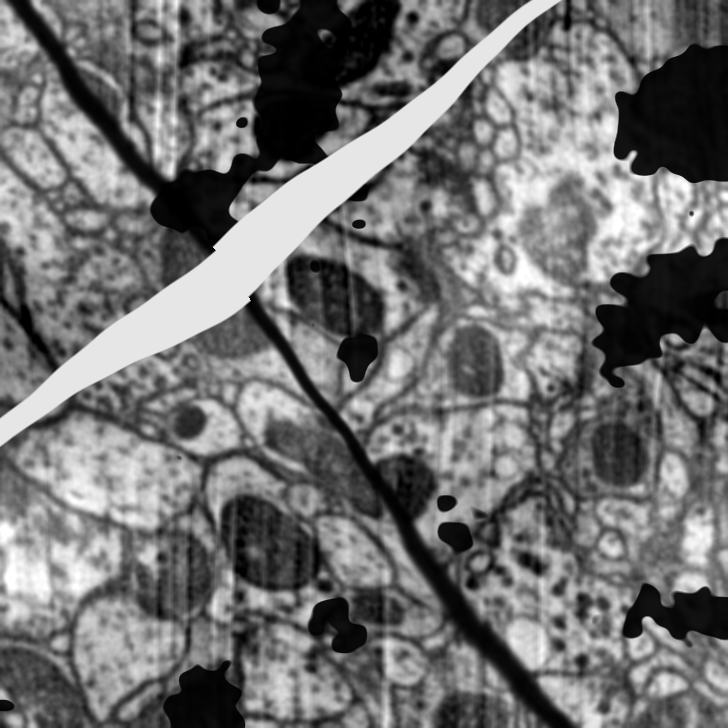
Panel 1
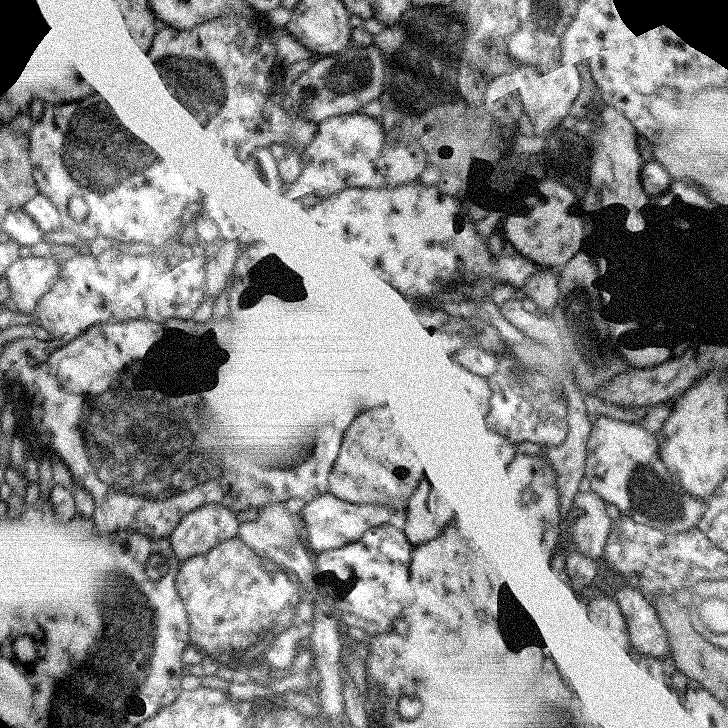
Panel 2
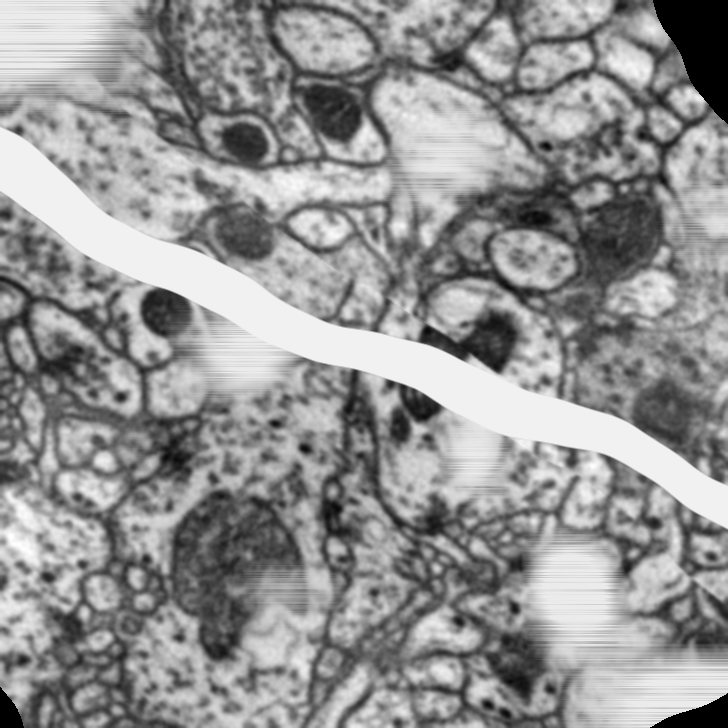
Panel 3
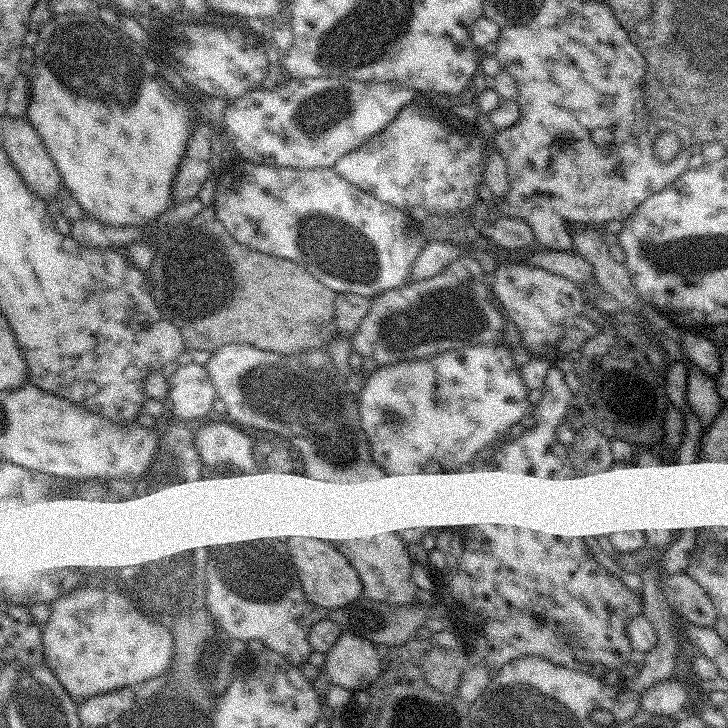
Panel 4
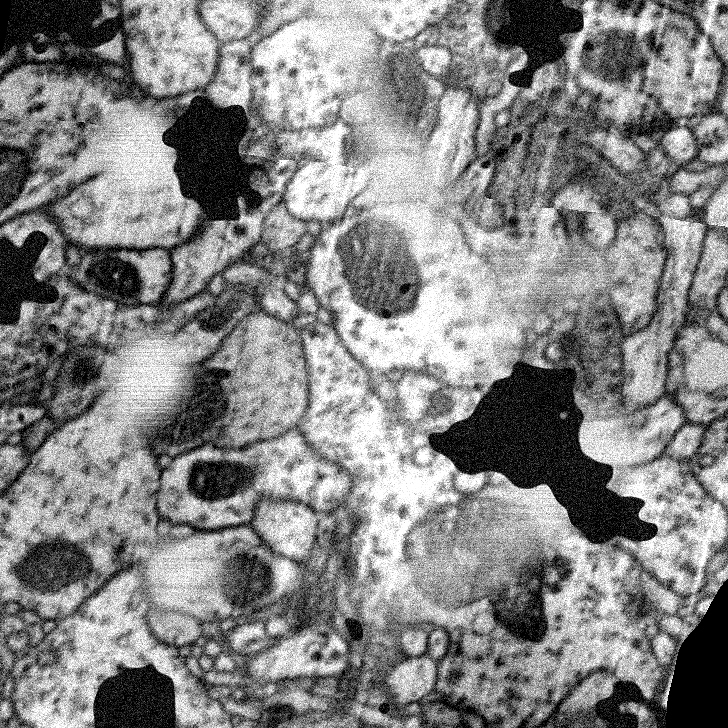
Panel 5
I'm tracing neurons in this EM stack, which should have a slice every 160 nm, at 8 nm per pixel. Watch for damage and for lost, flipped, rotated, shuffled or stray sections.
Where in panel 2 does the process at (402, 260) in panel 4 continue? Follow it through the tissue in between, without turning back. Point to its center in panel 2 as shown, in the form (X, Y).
(366, 579)

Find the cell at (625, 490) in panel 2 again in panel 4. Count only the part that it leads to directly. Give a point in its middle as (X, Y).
(193, 396)

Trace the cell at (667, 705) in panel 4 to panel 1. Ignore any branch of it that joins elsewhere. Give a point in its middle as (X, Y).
(666, 683)

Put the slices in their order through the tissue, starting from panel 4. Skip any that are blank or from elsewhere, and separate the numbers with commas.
4, 1, 5, 3, 2

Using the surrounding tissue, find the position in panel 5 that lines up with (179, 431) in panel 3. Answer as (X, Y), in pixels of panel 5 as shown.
(312, 535)

